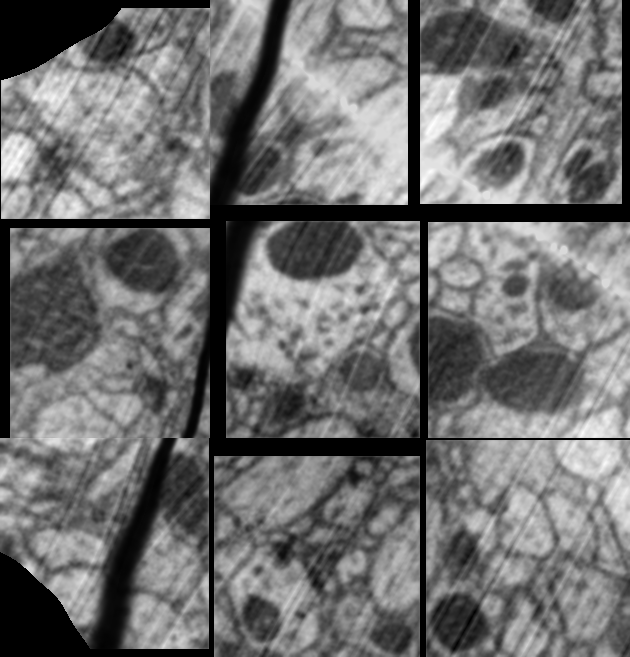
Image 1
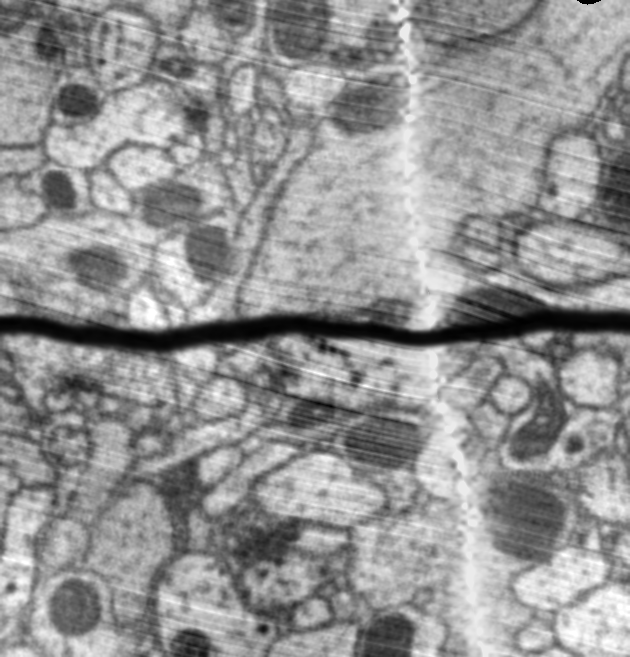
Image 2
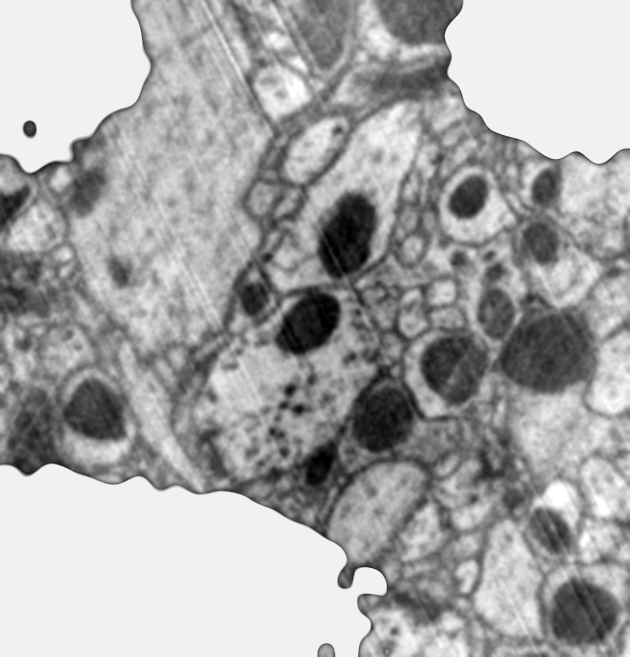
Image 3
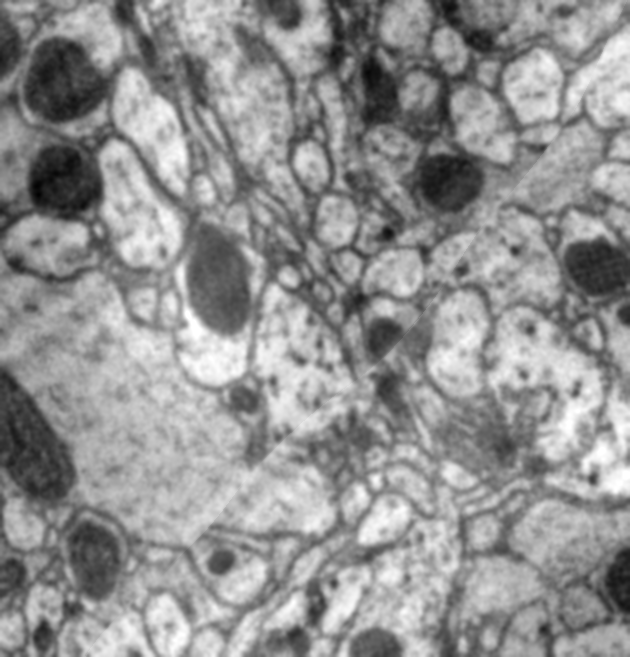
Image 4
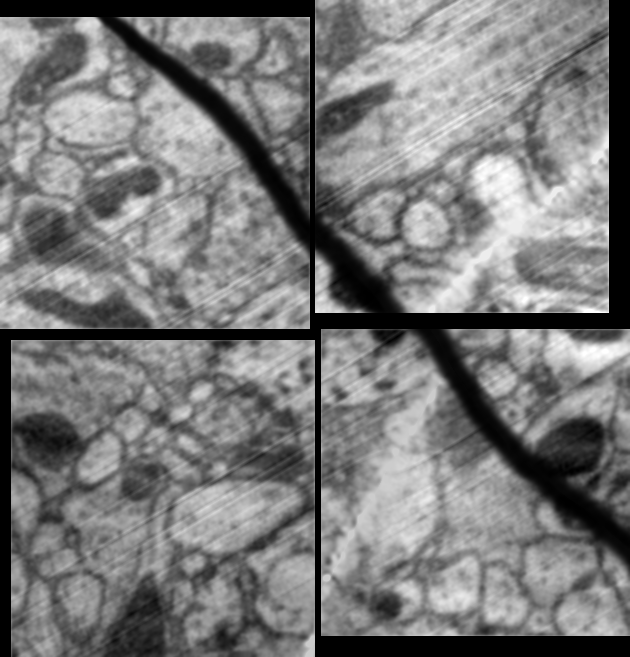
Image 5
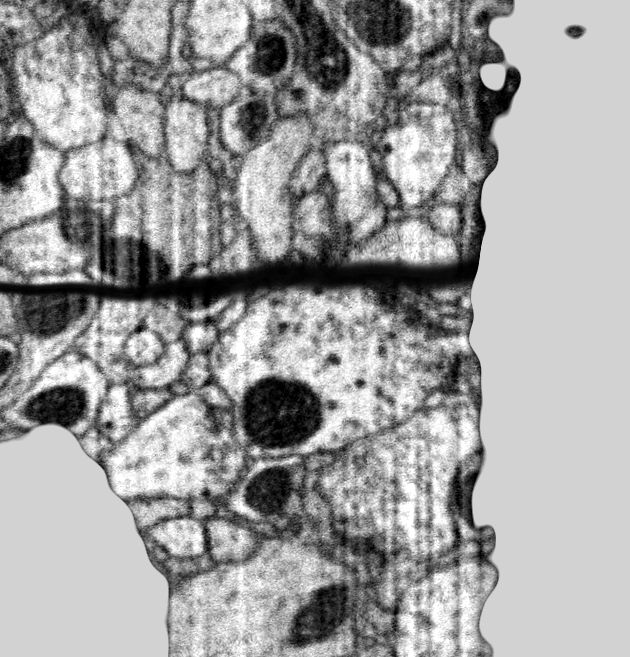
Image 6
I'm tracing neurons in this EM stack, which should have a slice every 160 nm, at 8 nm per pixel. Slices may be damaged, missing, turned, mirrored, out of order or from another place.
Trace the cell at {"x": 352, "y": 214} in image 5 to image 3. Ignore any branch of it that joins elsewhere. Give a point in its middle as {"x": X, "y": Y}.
{"x": 261, "y": 199}

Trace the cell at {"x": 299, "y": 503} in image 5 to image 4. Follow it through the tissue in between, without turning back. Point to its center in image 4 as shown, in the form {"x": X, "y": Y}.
{"x": 454, "y": 361}

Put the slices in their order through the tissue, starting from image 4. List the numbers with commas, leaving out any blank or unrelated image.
4, 2, 3, 1, 6, 5

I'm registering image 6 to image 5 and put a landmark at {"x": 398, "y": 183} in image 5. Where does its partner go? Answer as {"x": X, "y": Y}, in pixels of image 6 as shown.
{"x": 229, "y": 570}

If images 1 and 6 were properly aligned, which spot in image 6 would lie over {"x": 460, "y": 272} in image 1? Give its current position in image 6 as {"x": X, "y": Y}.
{"x": 147, "y": 347}

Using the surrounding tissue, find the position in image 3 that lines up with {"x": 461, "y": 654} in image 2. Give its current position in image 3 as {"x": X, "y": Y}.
{"x": 594, "y": 474}

